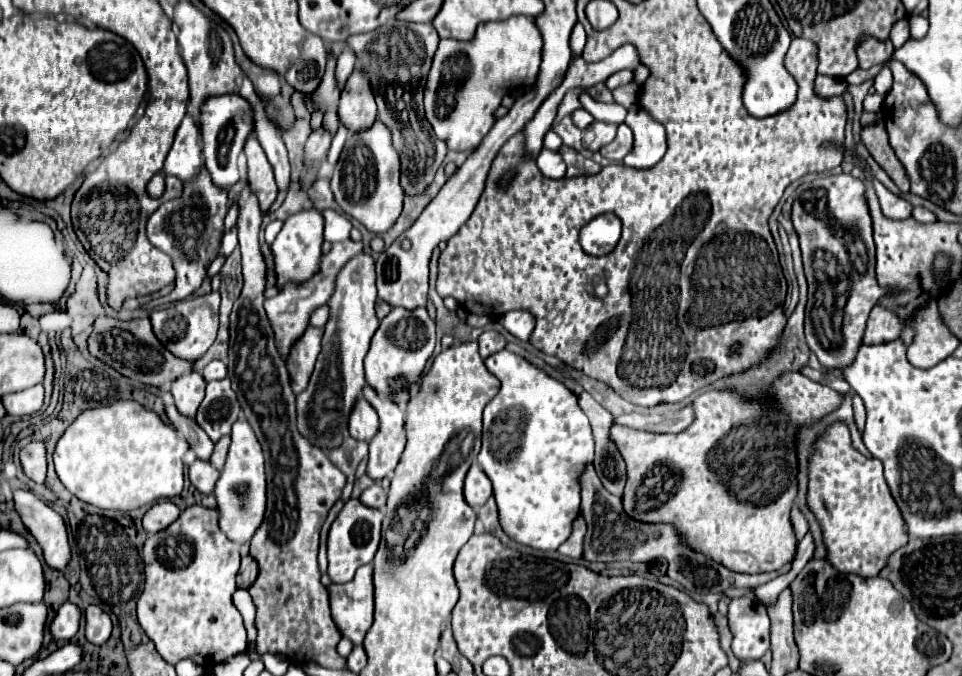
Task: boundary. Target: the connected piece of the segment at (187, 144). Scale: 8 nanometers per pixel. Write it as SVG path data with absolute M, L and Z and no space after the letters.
M190 115L184 117L180 123L172 149L166 157L164 163L164 173L166 175L176 175L178 179L190 179L198 175L202 167L202 157L200 157L200 145L198 145L198 127Z

